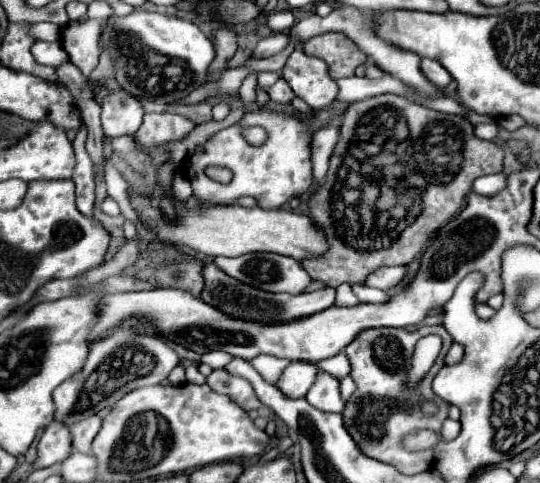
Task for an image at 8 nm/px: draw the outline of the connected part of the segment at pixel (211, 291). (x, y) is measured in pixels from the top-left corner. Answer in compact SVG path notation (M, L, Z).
M206 265L204 267L204 281L206 287L202 291L202 299L210 303L212 307L218 307L230 317L238 319L254 319L254 321L290 321L298 317L306 317L318 311L328 309L334 303L334 289L324 287L312 293L300 293L300 295L290 295L290 293L266 293L260 289L254 289L250 285L238 283L236 279L230 279L226 273L218 271L218 267Z

